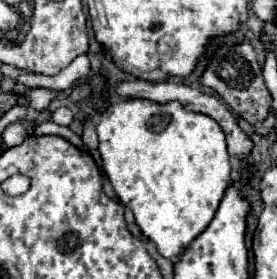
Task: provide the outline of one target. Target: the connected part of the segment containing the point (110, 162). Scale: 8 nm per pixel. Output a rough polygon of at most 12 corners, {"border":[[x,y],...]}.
{"border":[[179,101],[103,111],[103,171],[177,261],[231,183],[221,127]]}

